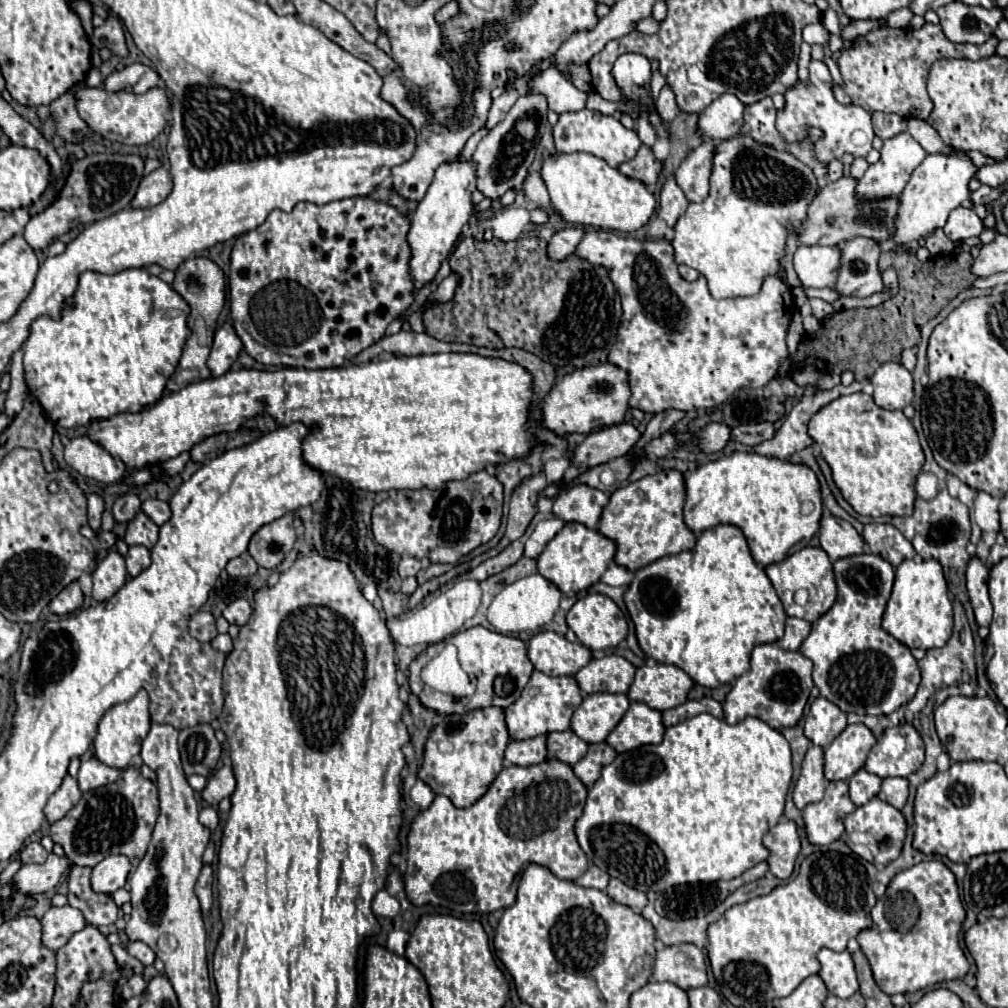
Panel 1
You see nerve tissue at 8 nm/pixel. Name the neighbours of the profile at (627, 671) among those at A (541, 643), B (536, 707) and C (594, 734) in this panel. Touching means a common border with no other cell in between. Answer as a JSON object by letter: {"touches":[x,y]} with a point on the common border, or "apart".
{"A":{"touches":[583,666]},"B":{"touches":[578,685]},"C":{"touches":[606,691]}}

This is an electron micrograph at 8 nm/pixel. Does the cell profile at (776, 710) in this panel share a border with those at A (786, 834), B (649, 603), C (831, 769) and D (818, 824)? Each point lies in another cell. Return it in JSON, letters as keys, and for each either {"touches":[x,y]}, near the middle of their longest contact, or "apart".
{"A":"apart","B":{"touches":[750,659]},"C":"apart","D":"apart"}

